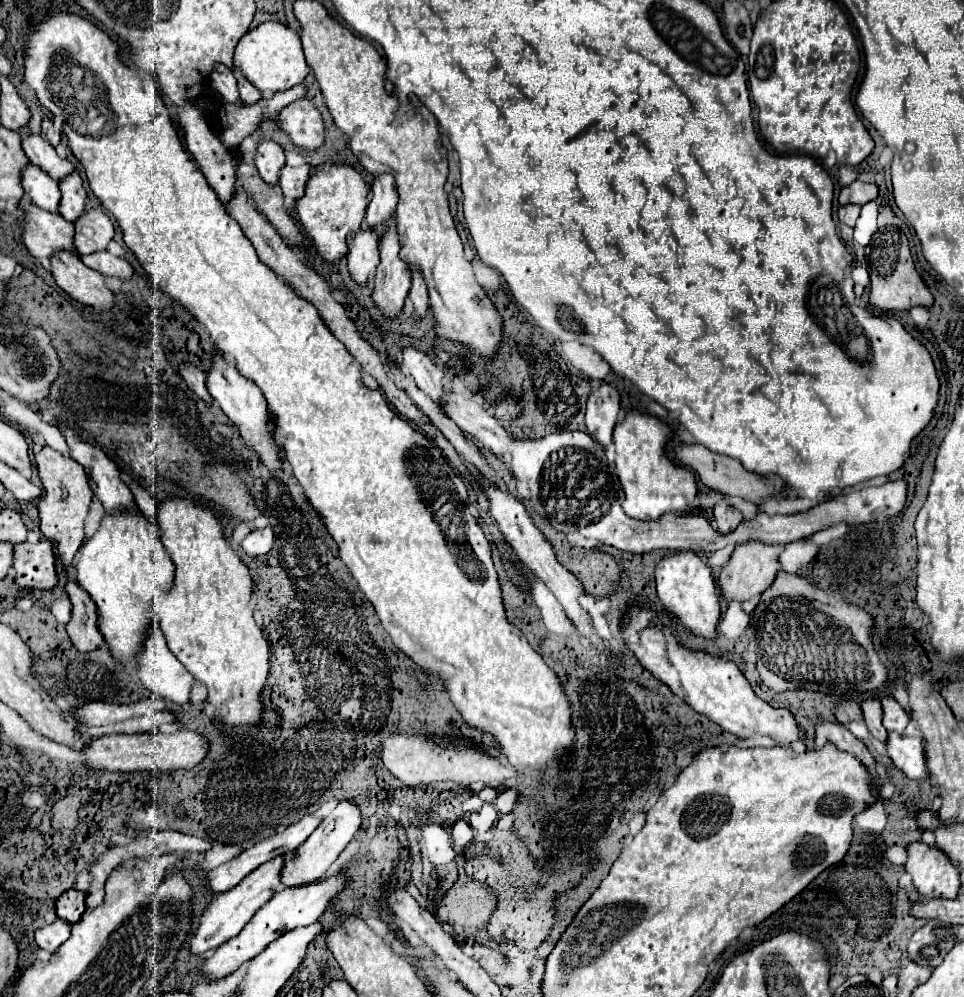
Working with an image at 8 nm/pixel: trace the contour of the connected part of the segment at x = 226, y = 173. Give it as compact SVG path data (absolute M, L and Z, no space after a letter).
M180 107L178 109L178 119L180 119L182 127L184 127L184 139L186 139L188 151L192 153L192 157L198 163L200 171L204 173L204 177L208 179L210 187L216 191L216 195L222 201L222 205L226 205L228 201L232 201L234 191L236 191L236 169L234 169L232 155L220 143L220 139L214 135L214 131L210 129L210 125L202 117L202 113L198 113L196 107Z

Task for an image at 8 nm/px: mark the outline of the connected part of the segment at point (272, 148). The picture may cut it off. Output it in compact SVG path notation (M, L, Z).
M274 141L258 143L254 165L266 183L278 183L278 173L280 173L280 167L284 167L284 163L286 163L286 157L278 143Z

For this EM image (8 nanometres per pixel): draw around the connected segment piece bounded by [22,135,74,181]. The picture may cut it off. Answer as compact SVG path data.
M26 135L22 139L22 149L32 163L48 171L48 175L52 175L56 181L68 175L68 171L74 171L74 165L68 159L60 159L54 147L40 135Z

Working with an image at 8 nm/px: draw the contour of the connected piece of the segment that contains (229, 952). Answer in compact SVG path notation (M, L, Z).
M334 875L334 877L326 877L320 879L320 883L310 883L304 887L294 887L294 889L284 889L280 893L276 893L268 903L264 903L254 917L246 923L246 927L228 943L220 945L218 949L214 949L212 953L208 953L204 957L204 963L200 965L200 973L206 981L214 981L214 979L224 979L232 973L236 973L240 969L242 963L254 959L256 955L260 955L272 941L276 941L280 935L284 935L286 931L292 931L296 927L306 927L318 921L318 917L322 915L322 911L326 909L328 901L342 891L346 883L344 875Z

